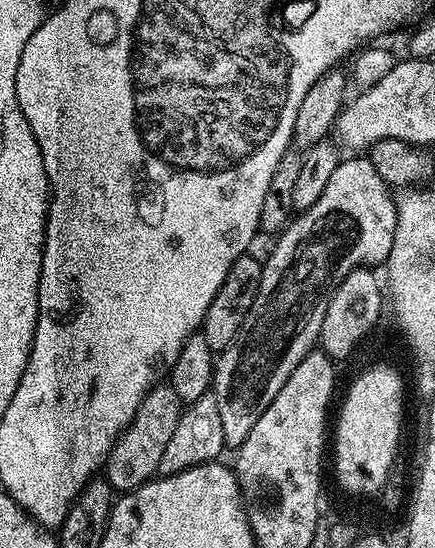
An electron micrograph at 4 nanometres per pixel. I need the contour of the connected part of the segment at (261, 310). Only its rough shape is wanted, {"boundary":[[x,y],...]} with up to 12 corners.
{"boundary":[[343,158],[264,259],[217,356],[236,449],[322,338],[340,281],[392,253],[398,205]]}

